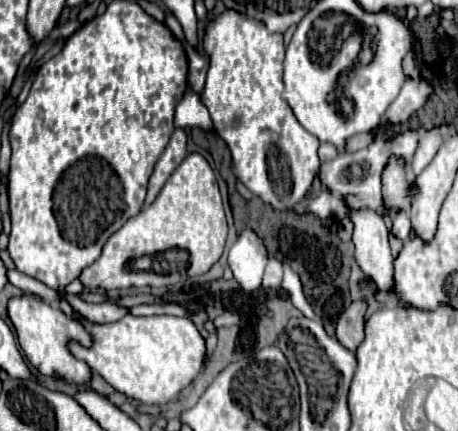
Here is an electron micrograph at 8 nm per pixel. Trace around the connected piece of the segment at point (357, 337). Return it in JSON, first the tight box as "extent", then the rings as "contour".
{"extent":[337,299,367,349],"contour":[[[359,299],[353,301],[339,317],[337,321],[337,339],[347,349],[357,349],[363,341],[363,327],[365,327],[365,313],[367,313],[367,301]]]}

